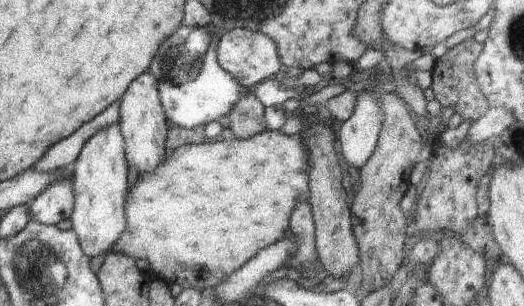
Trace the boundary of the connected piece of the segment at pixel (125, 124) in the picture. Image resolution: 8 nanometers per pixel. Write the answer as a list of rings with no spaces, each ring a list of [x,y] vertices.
[[[151,71],[143,72],[131,82],[119,101],[119,125],[125,143],[128,164],[137,169],[138,175],[155,169],[166,159],[165,143],[169,123],[161,107],[159,81]]]

